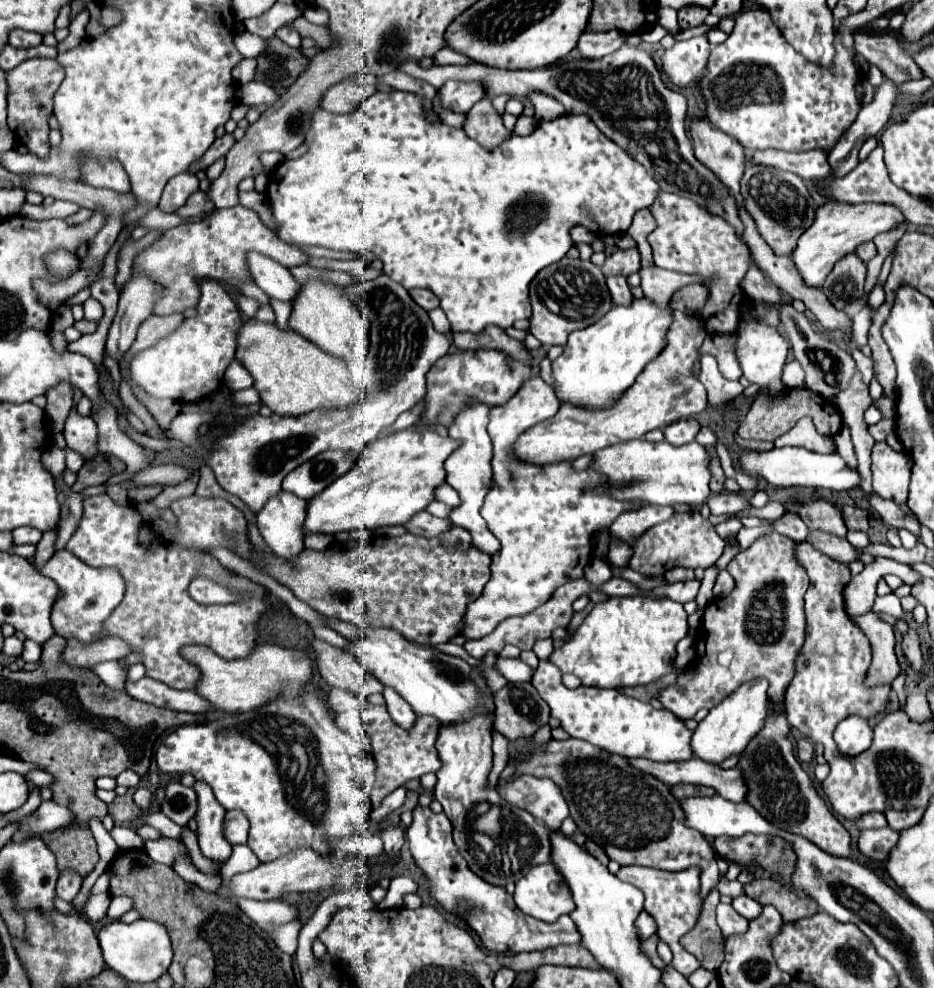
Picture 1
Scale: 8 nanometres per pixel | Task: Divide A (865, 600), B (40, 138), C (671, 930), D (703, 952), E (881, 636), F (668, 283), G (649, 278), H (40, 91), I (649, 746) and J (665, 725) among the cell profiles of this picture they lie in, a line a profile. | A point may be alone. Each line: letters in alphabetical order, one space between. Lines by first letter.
A
B H
C
D
E
F G
I J

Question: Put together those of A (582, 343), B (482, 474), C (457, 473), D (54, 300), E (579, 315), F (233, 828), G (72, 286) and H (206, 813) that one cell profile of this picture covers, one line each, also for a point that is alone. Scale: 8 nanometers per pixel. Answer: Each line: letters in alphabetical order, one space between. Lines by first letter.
A
B C
D G
E
F
H

